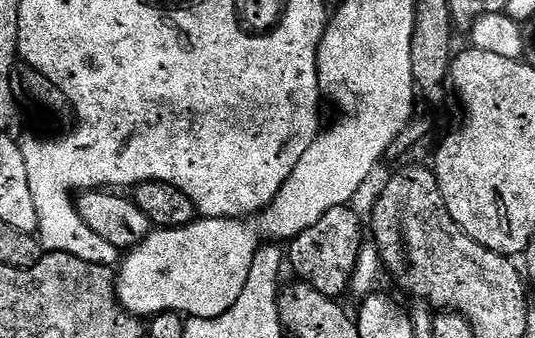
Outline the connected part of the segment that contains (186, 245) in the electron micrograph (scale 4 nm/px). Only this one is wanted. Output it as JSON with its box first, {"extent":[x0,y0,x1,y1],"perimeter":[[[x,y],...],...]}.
{"extent":[116,217,260,318],"perimeter":[[[203,217],[189,226],[155,229],[121,263],[116,278],[119,302],[139,316],[177,312],[191,318],[215,318],[228,312],[244,292],[252,260],[260,249],[257,228],[246,222]]]}

